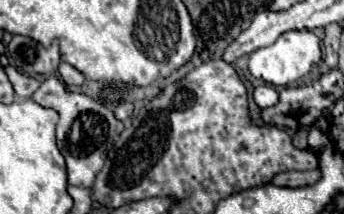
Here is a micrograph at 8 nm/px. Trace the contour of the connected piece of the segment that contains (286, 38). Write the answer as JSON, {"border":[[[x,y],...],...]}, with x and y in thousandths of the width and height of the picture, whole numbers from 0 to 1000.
{"border":[[[831,145],[791,210],[744,229],[727,257],[721,322],[744,369],[762,369],[767,388],[785,388],[797,407],[831,407],[884,360],[924,285],[930,285],[930,182],[907,145]]]}

